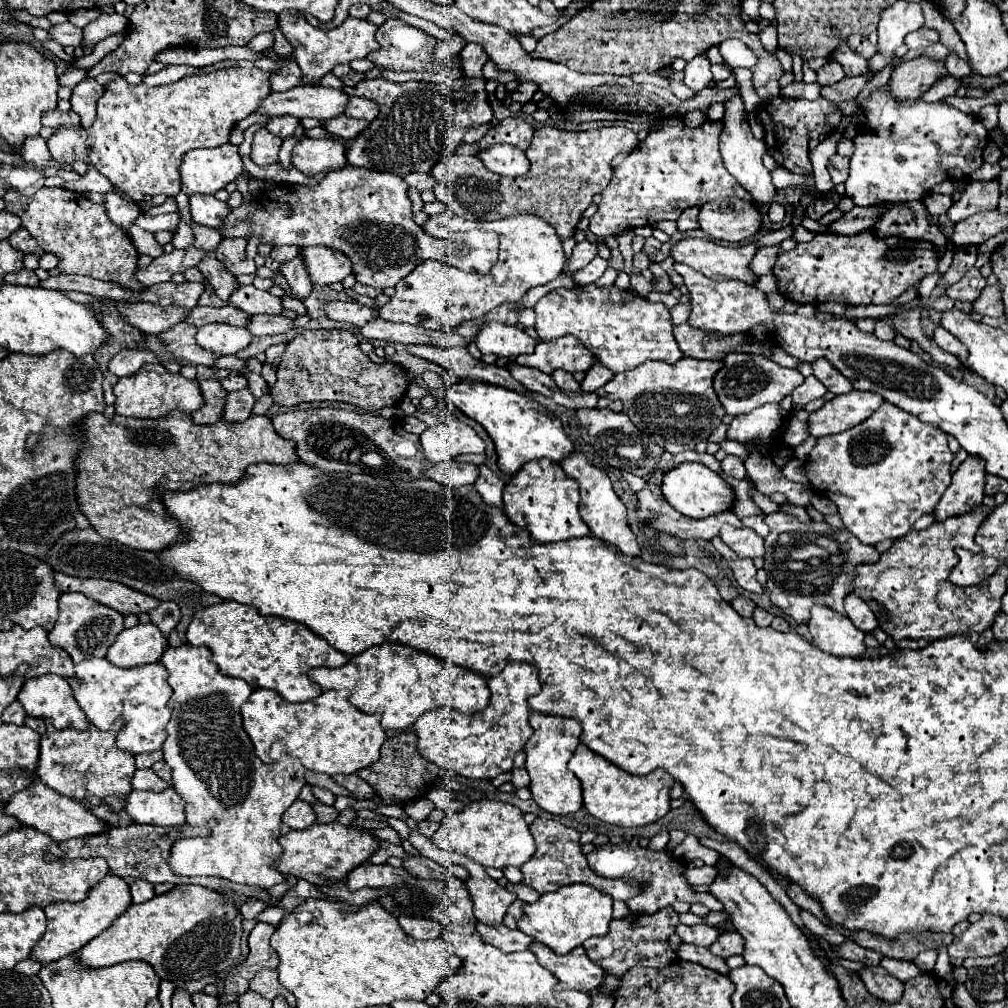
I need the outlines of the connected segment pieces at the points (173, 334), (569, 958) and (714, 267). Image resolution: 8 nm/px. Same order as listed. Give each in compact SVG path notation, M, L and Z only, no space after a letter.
M178 323L176 327L172 327L170 331L164 331L158 335L158 339L166 345L166 349L176 357L176 359L186 359L192 365L206 365L206 367L214 367L216 359L220 355L204 351L198 343L196 343L196 327L192 327L190 323Z
M534 941L528 949L538 957L538 963L542 967L546 967L554 977L558 977L560 991L576 989L592 993L604 981L604 971L600 971L600 967L586 957L586 951L582 947L572 949L568 955L556 955L544 943Z
M688 237L678 241L672 247L672 257L676 259L676 263L684 263L690 265L698 271L702 271L706 277L714 279L714 281L724 281L724 279L734 279L734 281L742 281L752 285L754 281L758 281L758 275L752 275L752 271L748 271L748 263L752 261L752 255L756 253L756 245L748 243L748 245L740 245L740 247L728 247L728 245L719 245L710 241L710 239L698 239L698 237Z

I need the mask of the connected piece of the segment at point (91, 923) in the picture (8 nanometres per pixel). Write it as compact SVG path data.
M106 875L100 883L96 883L90 889L88 897L80 903L62 903L62 901L50 903L48 907L44 907L44 913L48 917L48 929L46 929L44 937L32 949L32 955L30 955L32 961L48 965L52 961L58 961L62 957L76 953L90 939L100 935L102 931L106 931L112 925L112 921L128 909L130 903L132 903L132 899L130 899L128 885L124 879L120 879L116 875Z

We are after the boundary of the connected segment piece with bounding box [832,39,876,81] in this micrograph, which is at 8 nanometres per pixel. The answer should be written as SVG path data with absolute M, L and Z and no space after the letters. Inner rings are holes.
M844 39L838 41L838 45L836 45L834 51L832 51L832 57L834 57L834 61L838 61L838 63L842 65L846 77L866 75L866 79L870 81L870 79L876 75L874 71L870 71L870 67L868 67L868 59L856 55L856 53L848 47L848 43L846 43Z

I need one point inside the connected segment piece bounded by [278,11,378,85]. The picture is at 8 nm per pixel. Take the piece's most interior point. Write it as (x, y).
(316, 51)

